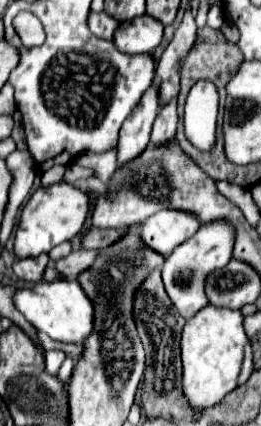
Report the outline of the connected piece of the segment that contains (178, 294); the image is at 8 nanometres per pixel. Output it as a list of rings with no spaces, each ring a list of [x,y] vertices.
[[[211,222],[201,226],[191,240],[187,240],[183,246],[175,248],[165,258],[163,264],[163,284],[165,290],[177,308],[177,312],[183,318],[195,316],[201,308],[207,306],[207,298],[203,292],[203,280],[207,274],[211,274],[215,268],[223,268],[231,260],[231,250],[233,250],[233,228],[229,222]]]

